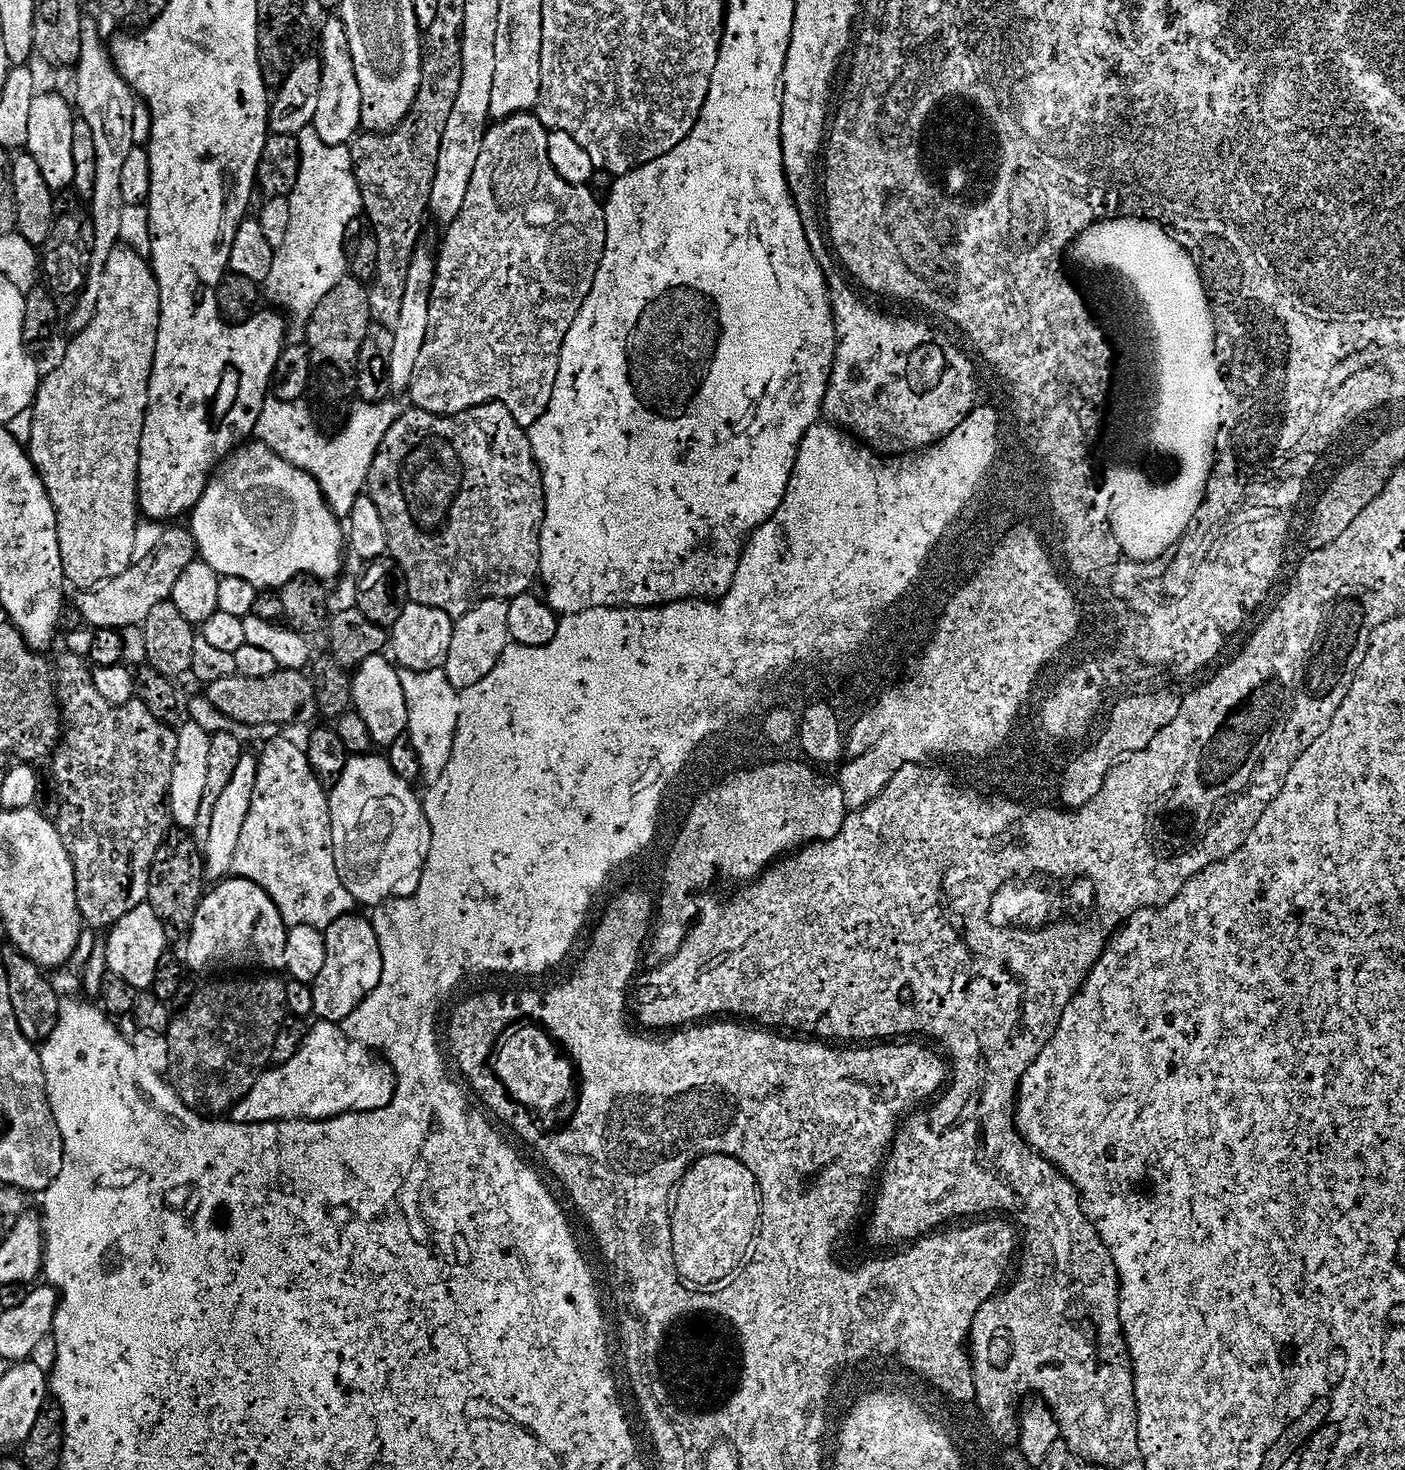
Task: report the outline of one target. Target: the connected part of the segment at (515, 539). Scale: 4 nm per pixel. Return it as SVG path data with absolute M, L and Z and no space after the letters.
M479 404L477 408L469 408L466 412L459 412L457 416L436 416L434 418L434 430L430 430L430 434L426 432L424 438L420 438L416 444L420 444L422 448L418 448L410 460L410 464L398 464L394 468L394 472L390 474L390 480L386 482L386 486L394 488L392 494L388 496L380 496L380 503L378 498L371 498L373 503L376 504L377 510L381 514L381 520L385 524L385 529L388 531L388 542L390 545L391 555L396 555L396 560L400 563L400 568L404 571L404 576L408 579L408 597L407 599L413 604L421 604L422 606L430 606L431 608L437 608L442 610L446 615L459 618L470 614L470 610L474 610L478 605L485 604L488 600L503 600L505 602L512 601L517 596L523 596L529 591L528 588L532 584L532 579L535 581L538 576L538 565L540 558L540 521L542 519L542 496L538 491L538 469L536 466L536 460L532 457L532 443L528 441L528 434L525 429L518 426L518 422L514 422L514 418L510 414L510 410L506 410L506 406L501 404Z

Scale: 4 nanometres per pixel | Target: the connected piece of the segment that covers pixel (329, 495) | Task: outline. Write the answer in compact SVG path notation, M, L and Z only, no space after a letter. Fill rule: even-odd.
M406 396L390 398L390 406L374 404L366 414L352 418L352 424L338 438L338 442L328 442L322 436L316 436L308 414L300 408L286 406L280 410L280 451L278 455L286 463L309 473L324 490L325 500L336 511L337 517L349 519L356 504L356 500L363 495L367 487L370 470L373 468L374 458L380 452L381 443L385 440L388 428L401 416L411 409L411 399Z

